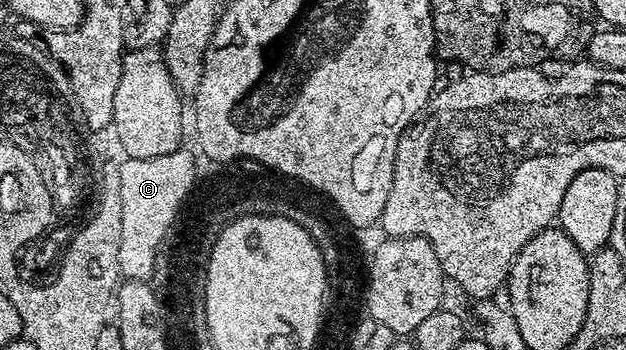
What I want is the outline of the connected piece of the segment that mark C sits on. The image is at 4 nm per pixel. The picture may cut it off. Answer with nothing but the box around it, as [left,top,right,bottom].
[118,148,195,282]

